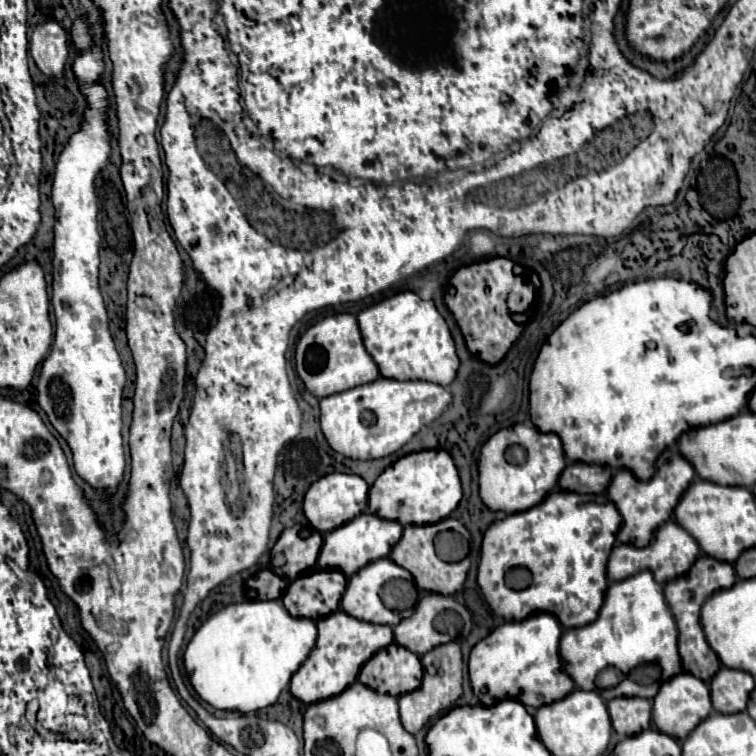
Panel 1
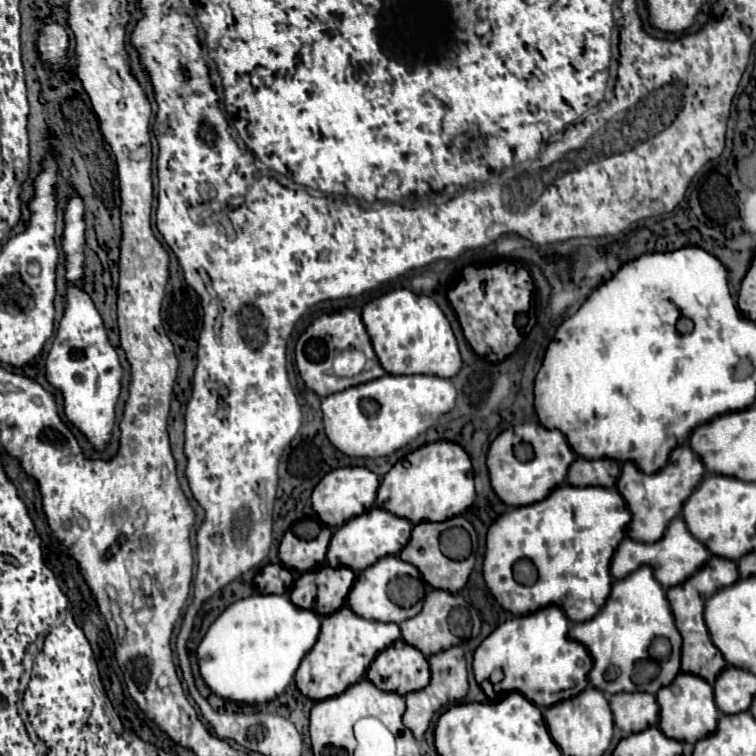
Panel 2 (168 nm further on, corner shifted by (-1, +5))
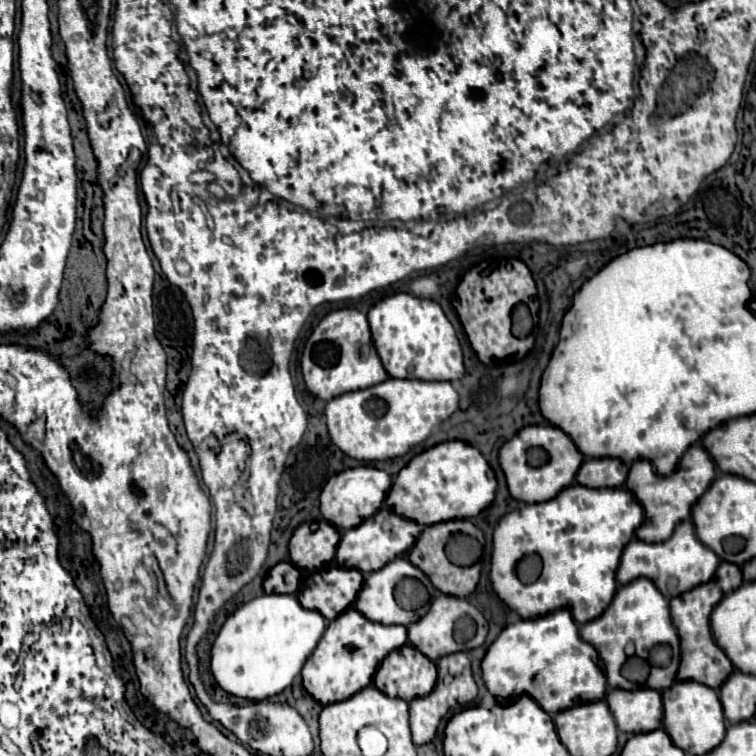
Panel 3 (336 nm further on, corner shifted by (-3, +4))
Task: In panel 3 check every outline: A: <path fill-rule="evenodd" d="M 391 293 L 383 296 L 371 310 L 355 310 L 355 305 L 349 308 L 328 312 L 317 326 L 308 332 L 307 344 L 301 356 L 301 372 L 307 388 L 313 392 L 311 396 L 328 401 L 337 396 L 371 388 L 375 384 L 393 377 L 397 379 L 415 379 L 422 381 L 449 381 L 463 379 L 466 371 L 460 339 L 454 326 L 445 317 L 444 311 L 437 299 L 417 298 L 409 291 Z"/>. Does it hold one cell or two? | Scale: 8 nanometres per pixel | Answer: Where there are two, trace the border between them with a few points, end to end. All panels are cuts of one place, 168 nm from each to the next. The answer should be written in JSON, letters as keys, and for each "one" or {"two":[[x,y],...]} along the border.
{"A":{"two":[[366,312],[376,354],[390,376]]}}

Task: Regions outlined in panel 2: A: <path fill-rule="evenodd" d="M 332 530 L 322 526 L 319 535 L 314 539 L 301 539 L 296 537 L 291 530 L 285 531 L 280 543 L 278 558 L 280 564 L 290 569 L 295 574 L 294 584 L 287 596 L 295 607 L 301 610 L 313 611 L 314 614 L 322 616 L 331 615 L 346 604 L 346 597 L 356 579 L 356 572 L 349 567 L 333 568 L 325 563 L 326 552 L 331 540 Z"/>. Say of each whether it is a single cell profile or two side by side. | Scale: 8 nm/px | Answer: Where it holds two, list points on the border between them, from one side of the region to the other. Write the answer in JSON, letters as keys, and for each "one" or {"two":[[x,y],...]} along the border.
{"A":{"two":[[324,563],[320,563],[310,570],[296,575]]}}

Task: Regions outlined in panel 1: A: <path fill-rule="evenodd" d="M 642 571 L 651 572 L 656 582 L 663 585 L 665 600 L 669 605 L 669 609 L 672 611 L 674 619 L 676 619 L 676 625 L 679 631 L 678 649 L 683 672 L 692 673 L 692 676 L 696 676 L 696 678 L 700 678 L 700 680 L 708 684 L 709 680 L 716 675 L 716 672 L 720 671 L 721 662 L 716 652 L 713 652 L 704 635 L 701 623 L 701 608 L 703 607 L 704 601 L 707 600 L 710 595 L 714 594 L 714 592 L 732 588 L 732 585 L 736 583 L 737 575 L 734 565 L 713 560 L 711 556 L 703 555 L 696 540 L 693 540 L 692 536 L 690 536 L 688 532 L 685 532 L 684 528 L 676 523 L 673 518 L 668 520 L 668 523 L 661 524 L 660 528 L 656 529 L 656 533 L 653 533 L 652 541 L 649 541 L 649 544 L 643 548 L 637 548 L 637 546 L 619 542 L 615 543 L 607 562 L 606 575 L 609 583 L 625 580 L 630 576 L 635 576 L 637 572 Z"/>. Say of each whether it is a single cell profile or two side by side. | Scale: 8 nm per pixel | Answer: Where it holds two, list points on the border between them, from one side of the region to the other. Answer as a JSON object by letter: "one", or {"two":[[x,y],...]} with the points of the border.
{"A":{"two":[[701,553],[683,574],[676,576],[663,585]]}}

